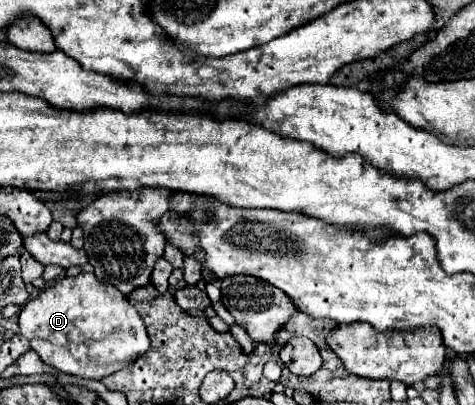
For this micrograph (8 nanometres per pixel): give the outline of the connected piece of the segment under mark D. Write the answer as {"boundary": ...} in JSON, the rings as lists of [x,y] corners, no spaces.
{"boundary":[[[79,273],[77,277],[63,277],[51,287],[41,291],[35,299],[23,305],[19,313],[19,331],[31,341],[31,349],[41,357],[43,363],[55,367],[61,373],[77,375],[83,379],[103,379],[123,369],[149,347],[145,323],[137,309],[127,301],[121,291],[95,279],[93,273]]]}

